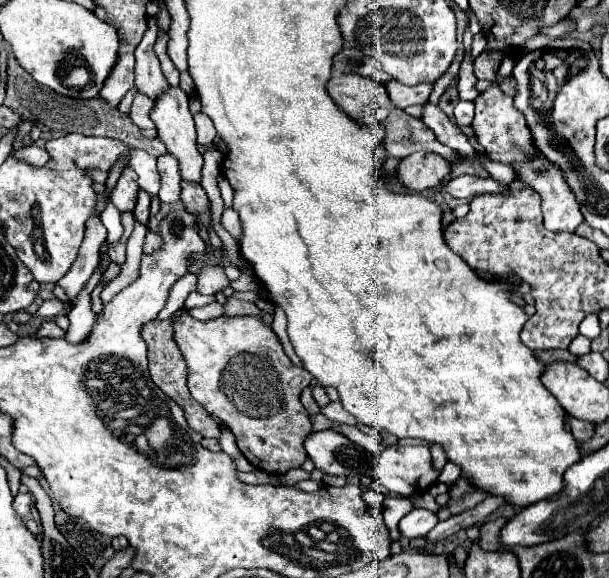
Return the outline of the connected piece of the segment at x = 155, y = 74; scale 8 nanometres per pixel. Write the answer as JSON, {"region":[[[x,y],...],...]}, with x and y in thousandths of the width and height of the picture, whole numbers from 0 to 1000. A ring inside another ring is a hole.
{"region":[[[253,31],[243,35],[243,52],[233,66],[233,73],[223,83],[223,152],[256,173],[263,163],[269,163],[279,149],[263,121],[263,107],[253,93],[253,73],[263,48],[253,38]]]}

